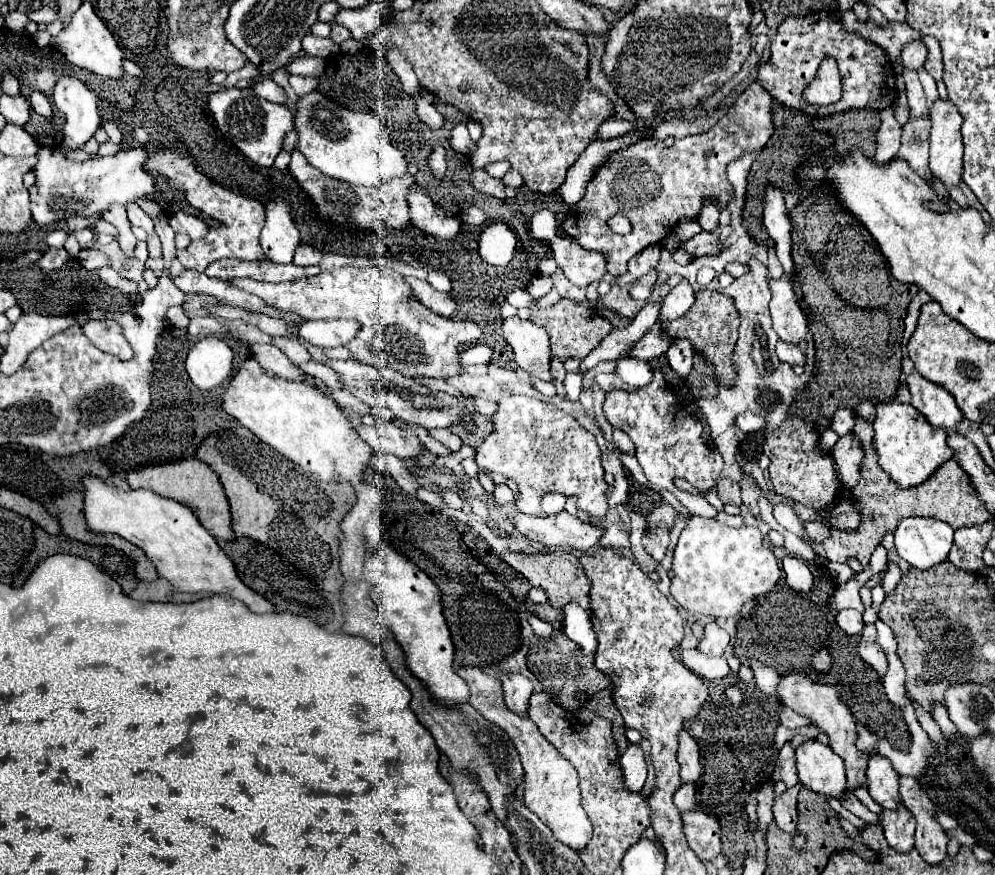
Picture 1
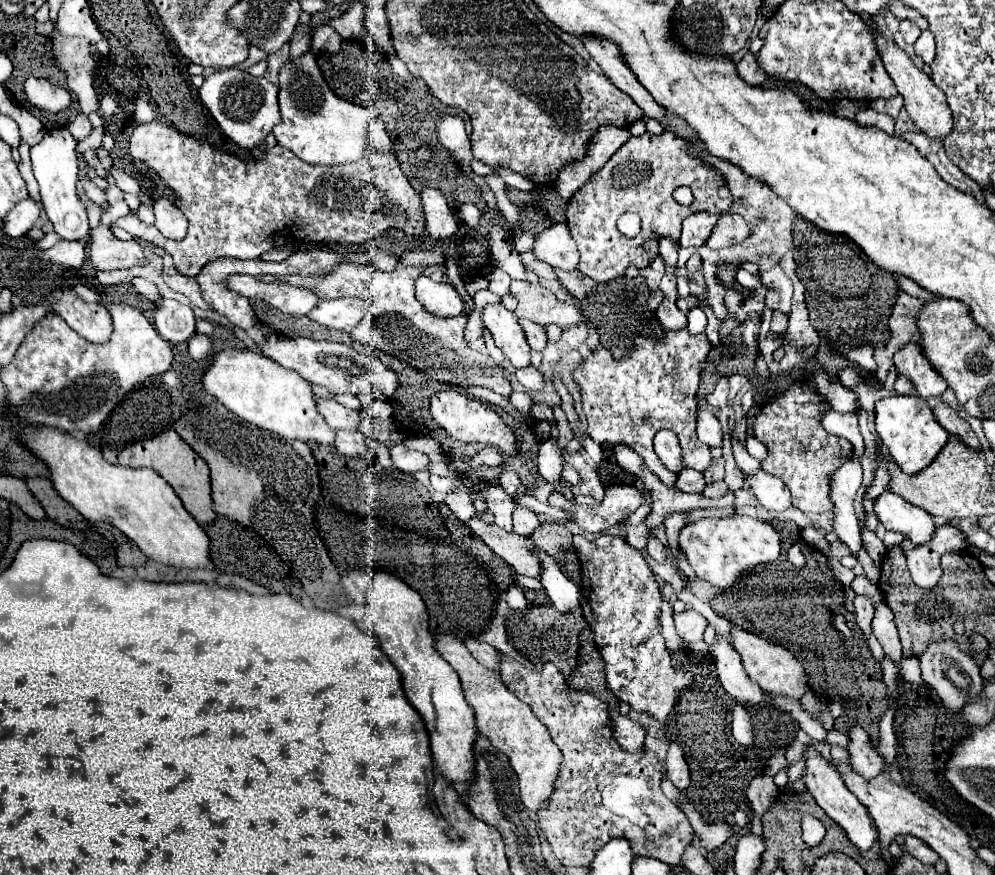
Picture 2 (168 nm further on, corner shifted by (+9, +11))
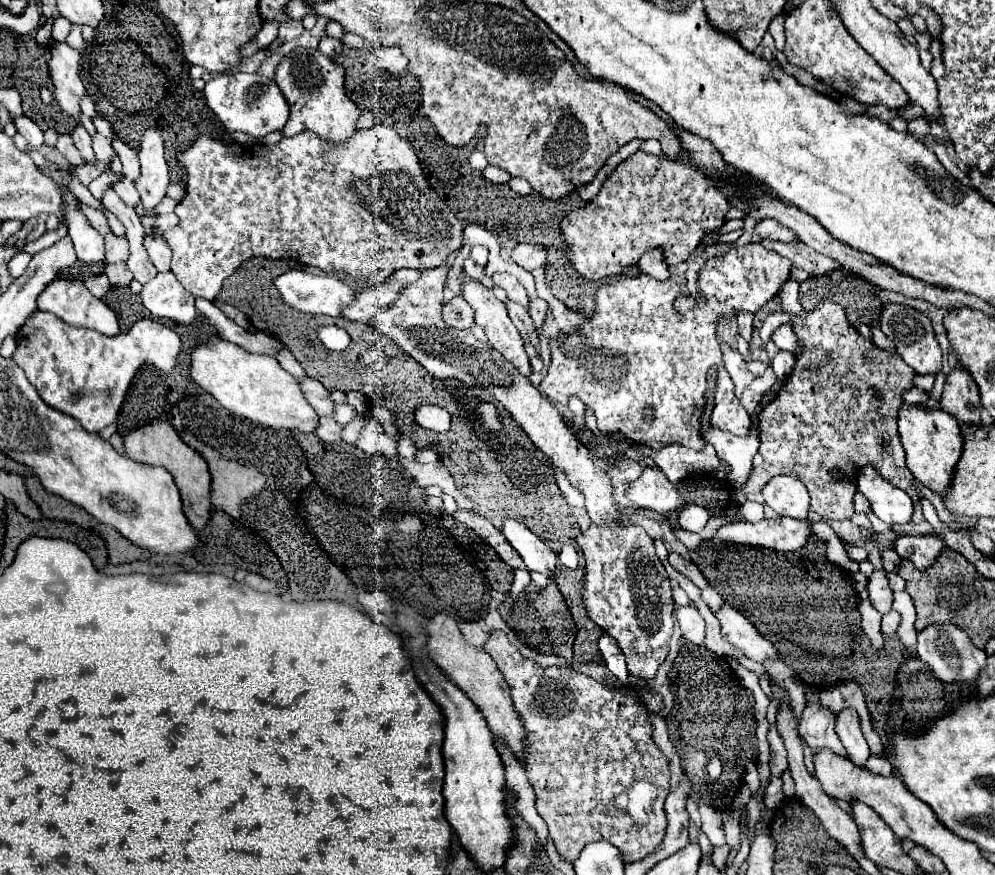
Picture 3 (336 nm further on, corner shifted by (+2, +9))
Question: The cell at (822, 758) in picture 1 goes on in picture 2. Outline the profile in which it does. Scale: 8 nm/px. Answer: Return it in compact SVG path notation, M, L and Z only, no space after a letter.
M808 750L806 754L806 776L804 782L808 786L808 792L816 798L818 806L846 832L846 836L850 838L850 842L860 850L866 852L870 850L874 844L878 844L878 836L874 830L874 824L866 812L866 808L860 804L860 800L856 800L856 796L852 796L852 792L844 786L844 782L840 780L840 774L836 772L836 768L832 768L832 764L828 760L824 760L818 752Z

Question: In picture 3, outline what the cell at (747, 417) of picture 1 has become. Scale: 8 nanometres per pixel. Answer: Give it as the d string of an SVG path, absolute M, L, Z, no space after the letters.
M871 464L863 466L857 472L857 490L865 494L865 498L871 502L871 510L885 524L893 526L911 522L915 512L911 496L905 490L883 480L881 474Z

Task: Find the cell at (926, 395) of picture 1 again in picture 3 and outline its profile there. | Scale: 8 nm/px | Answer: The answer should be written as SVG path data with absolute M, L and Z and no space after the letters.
M885 304L883 306L883 314L881 314L881 330L885 332L885 336L889 340L895 342L897 346L897 354L901 354L901 358L917 372L917 374L933 374L937 376L941 372L941 362L943 362L943 354L941 354L941 348L935 340L935 334L933 334L933 328L931 328L931 320L909 308L909 306L903 306L903 304Z

